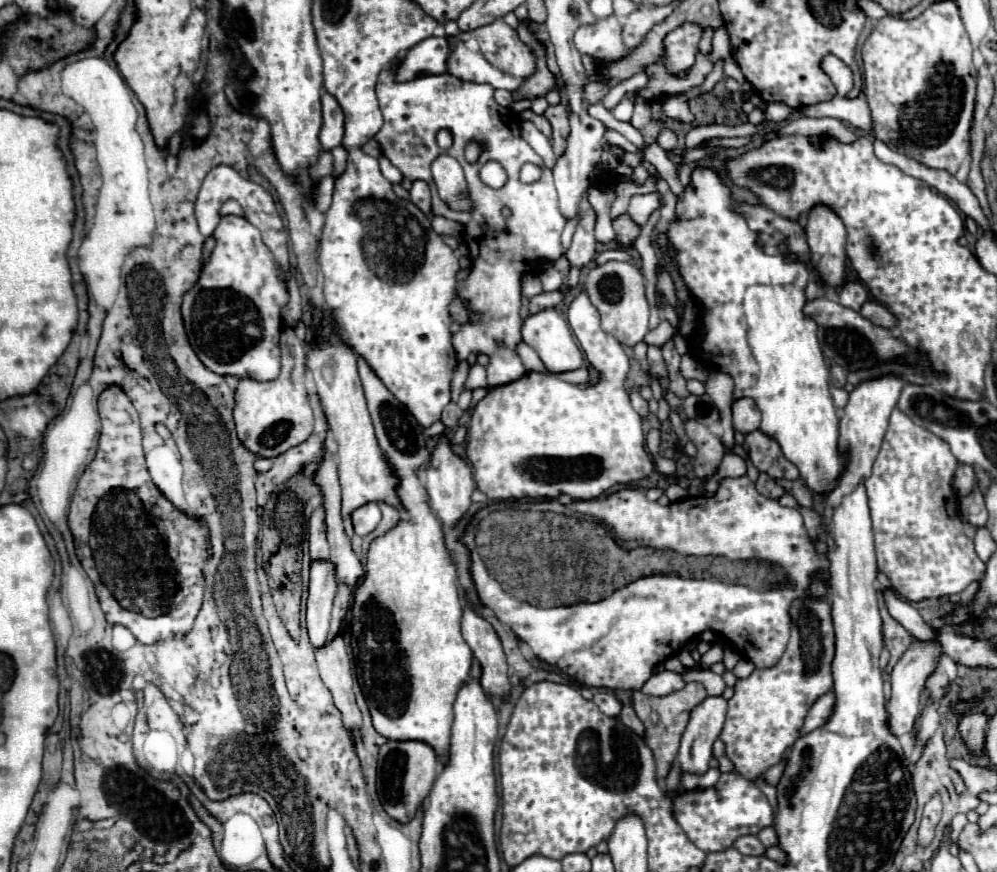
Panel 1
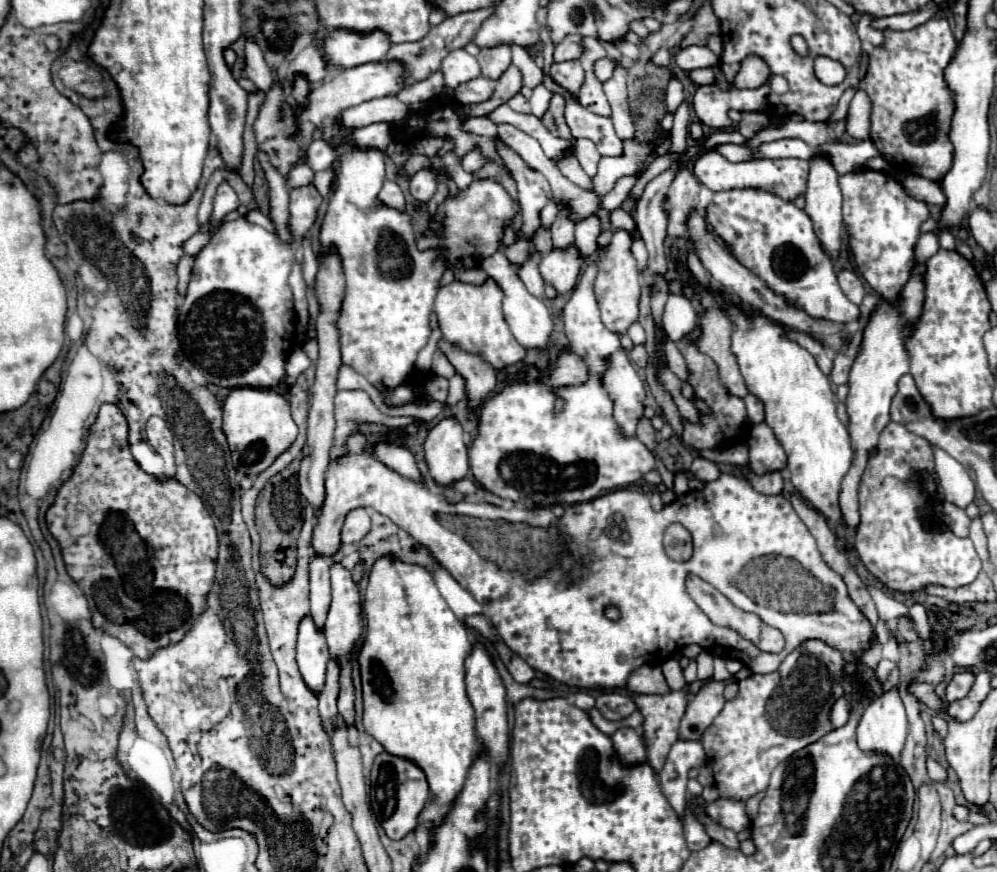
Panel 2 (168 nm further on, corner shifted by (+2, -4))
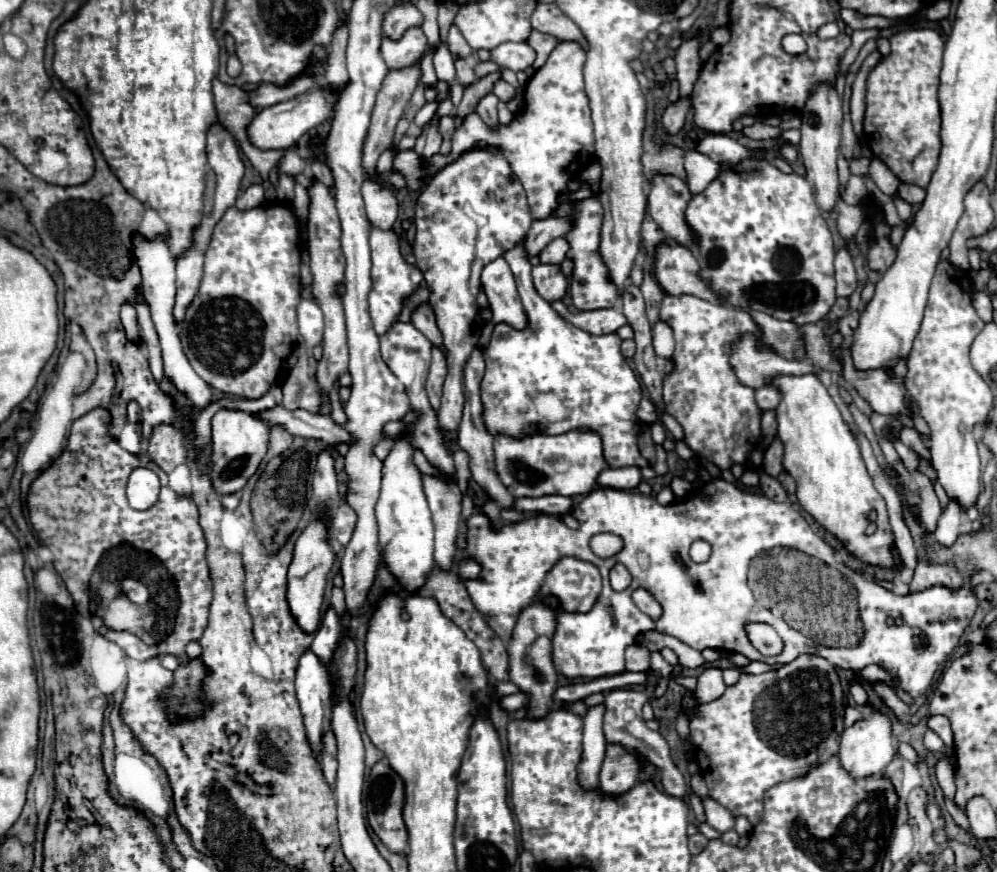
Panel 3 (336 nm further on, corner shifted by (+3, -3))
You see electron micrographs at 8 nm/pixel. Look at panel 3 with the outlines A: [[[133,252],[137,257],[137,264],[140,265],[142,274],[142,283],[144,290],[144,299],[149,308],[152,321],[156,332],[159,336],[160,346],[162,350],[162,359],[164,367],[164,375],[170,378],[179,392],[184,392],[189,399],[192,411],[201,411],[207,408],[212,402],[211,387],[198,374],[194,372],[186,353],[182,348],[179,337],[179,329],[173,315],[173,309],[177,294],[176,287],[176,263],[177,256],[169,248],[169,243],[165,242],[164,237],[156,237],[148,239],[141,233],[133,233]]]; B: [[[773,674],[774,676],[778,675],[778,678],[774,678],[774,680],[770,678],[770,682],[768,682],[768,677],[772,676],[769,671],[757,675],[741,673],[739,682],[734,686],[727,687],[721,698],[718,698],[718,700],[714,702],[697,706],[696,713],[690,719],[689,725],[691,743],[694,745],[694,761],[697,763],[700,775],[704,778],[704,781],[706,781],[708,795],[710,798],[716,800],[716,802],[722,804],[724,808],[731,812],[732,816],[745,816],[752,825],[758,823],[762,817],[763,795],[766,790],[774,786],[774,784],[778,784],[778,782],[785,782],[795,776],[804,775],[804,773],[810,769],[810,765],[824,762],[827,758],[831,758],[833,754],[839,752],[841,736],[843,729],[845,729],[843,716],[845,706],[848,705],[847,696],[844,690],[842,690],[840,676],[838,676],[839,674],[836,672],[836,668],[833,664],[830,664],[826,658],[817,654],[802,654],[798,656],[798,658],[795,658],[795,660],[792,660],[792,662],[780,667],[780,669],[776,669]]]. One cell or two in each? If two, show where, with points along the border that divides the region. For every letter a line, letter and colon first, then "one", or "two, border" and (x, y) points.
A: one
B: one

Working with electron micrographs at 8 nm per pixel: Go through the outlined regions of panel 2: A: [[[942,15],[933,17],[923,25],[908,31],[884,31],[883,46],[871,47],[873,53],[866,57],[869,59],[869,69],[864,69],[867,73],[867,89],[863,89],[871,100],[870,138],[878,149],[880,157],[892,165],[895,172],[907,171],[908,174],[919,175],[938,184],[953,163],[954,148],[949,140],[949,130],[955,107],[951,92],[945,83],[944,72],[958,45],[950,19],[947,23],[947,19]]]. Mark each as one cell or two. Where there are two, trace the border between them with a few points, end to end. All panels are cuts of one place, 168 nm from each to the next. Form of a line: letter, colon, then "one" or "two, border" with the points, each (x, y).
A: one

